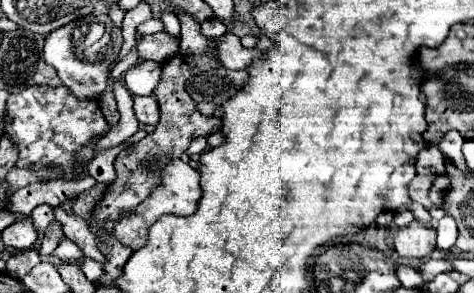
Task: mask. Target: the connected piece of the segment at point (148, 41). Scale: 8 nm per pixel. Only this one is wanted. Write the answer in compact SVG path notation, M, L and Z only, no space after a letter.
M157 32L151 36L143 36L139 42L139 56L153 62L167 62L179 52L179 40L169 36L167 32Z

